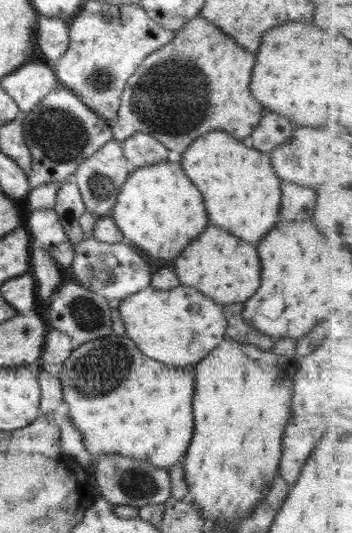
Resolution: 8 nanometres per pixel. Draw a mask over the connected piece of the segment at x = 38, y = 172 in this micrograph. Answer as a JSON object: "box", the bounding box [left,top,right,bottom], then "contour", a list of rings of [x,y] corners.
{"box":[21,85,112,188],"contour":[[[58,85],[31,112],[21,115],[24,138],[31,153],[31,170],[27,173],[32,188],[45,183],[71,179],[77,167],[112,140],[108,121],[89,109],[72,91]]]}

